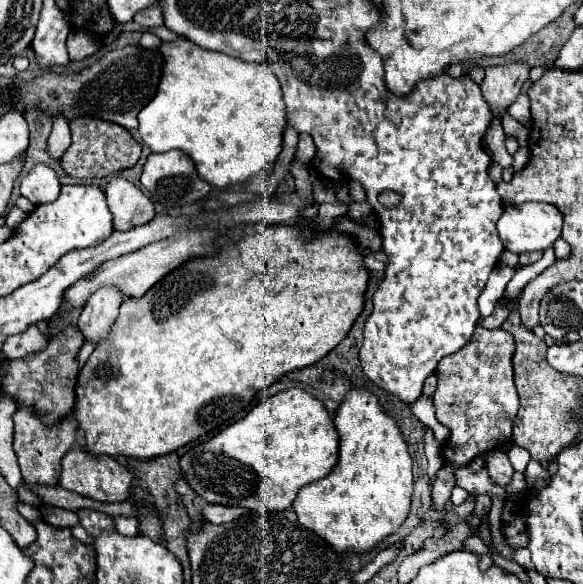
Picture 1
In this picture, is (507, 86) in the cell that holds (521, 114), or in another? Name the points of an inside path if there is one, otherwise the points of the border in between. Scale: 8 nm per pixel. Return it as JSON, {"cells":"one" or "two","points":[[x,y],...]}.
{"cells":"two","points":[[507,111],[507,109],[512,105],[512,103],[517,99],[517,97],[520,94]]}

